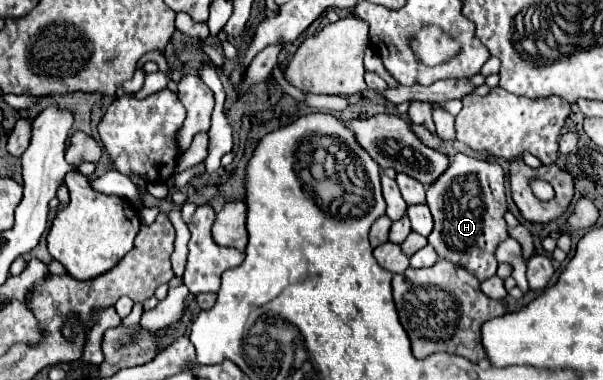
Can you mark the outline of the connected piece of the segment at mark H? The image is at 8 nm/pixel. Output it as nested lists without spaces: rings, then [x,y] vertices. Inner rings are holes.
[[[456,154],[452,156],[450,168],[426,190],[426,196],[426,204],[434,216],[434,230],[428,236],[428,244],[436,248],[440,258],[470,270],[480,282],[492,278],[498,268],[494,256],[496,246],[508,238],[504,222],[506,192],[502,166],[474,156]]]

